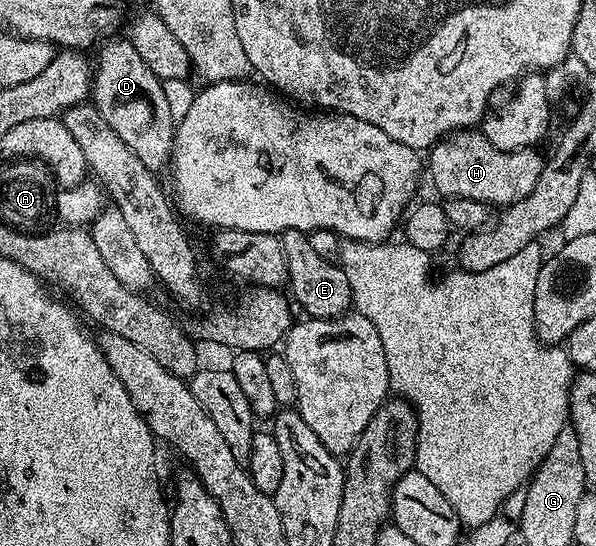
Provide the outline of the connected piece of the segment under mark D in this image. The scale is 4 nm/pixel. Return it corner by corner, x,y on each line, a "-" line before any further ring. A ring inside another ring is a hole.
107,37
98,44
99,56
93,59
93,86
90,98
101,117
137,153
141,165
159,173
173,159
176,116
171,116
171,103
163,92
164,80
159,79
143,63
140,54
127,37

